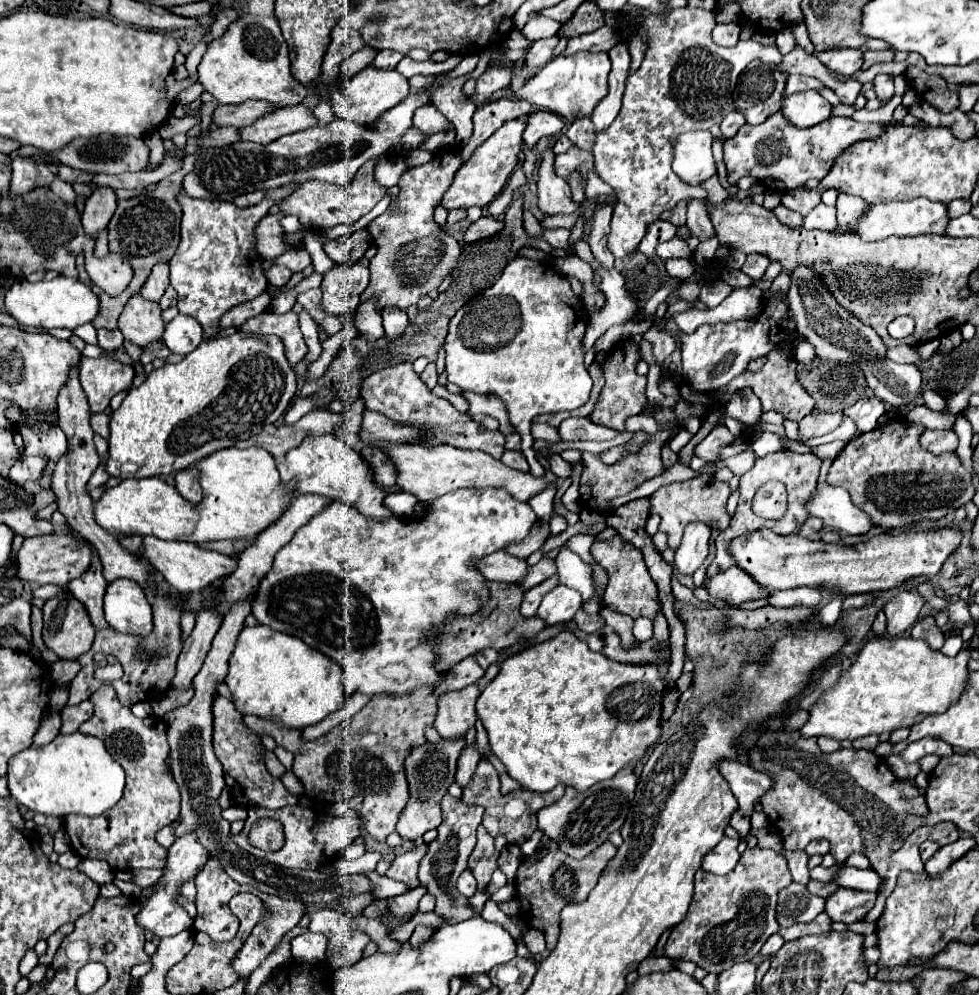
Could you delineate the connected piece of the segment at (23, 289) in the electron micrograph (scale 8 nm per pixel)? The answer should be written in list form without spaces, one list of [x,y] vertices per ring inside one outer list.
[[[63,275],[51,281],[29,283],[27,279],[17,279],[5,295],[5,307],[11,317],[15,317],[21,325],[31,327],[61,327],[75,329],[79,325],[91,323],[99,313],[99,297],[91,291],[91,287],[83,285],[79,279],[67,279]]]

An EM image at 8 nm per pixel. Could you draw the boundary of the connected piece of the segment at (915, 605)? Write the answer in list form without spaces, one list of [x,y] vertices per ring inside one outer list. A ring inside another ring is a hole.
[[[917,591],[897,593],[883,609],[887,615],[887,633],[893,637],[907,633],[907,629],[911,629],[917,621],[923,605],[923,595],[919,595]]]

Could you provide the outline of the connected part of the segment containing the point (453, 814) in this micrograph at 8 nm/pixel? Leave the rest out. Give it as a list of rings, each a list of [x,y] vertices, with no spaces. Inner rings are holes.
[[[451,795],[443,797],[441,807],[443,807],[443,823],[437,827],[439,835],[435,841],[429,843],[429,853],[421,861],[419,883],[427,885],[427,893],[437,897],[435,913],[443,919],[443,923],[455,925],[455,923],[465,921],[475,915],[473,907],[469,905],[469,899],[457,891],[457,877],[467,869],[467,859],[475,845],[475,831],[481,825],[483,809],[477,805],[465,805],[461,799],[455,799]],[[443,851],[445,851],[445,855],[439,855]]]

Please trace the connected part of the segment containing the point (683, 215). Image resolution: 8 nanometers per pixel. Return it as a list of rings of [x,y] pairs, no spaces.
[[[681,200],[674,208],[669,221],[676,227],[685,225],[687,219],[687,200]]]

